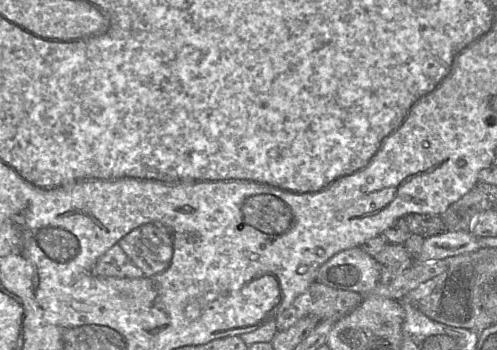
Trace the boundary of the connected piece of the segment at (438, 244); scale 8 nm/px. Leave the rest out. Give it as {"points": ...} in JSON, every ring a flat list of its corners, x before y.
{"points":[[470,231,444,232,426,238,422,251,415,261,437,261,464,253,472,253,479,248,478,238]]}

